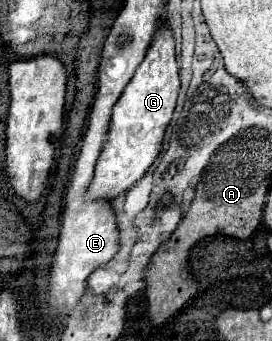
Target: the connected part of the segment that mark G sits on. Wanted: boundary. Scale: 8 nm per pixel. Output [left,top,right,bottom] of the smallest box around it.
[90,21,180,199]

